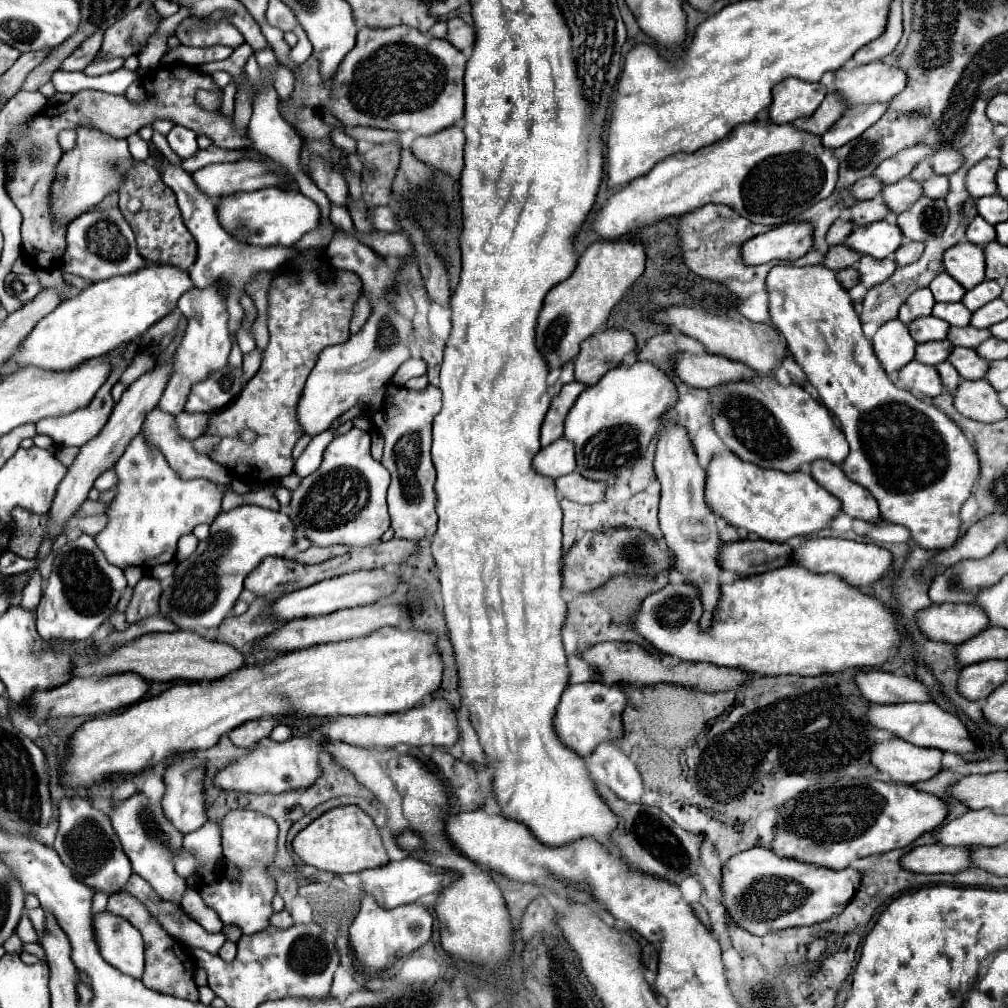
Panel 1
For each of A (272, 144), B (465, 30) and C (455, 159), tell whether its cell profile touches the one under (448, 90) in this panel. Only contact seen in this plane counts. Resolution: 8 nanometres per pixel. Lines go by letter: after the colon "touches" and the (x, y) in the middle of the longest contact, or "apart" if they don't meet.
A: touches (284, 117)
B: touches (457, 47)
C: touches (440, 130)

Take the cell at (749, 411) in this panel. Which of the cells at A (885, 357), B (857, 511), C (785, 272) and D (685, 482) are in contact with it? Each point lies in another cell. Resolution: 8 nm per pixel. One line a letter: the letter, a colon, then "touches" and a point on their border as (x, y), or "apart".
A: apart
B: touches (824, 461)
C: touches (839, 427)
D: apart

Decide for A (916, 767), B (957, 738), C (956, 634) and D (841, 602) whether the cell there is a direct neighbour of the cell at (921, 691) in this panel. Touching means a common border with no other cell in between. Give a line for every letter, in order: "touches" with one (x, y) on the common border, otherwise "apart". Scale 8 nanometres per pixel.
A: apart
B: touches (900, 702)
C: apart
D: touches (868, 668)

